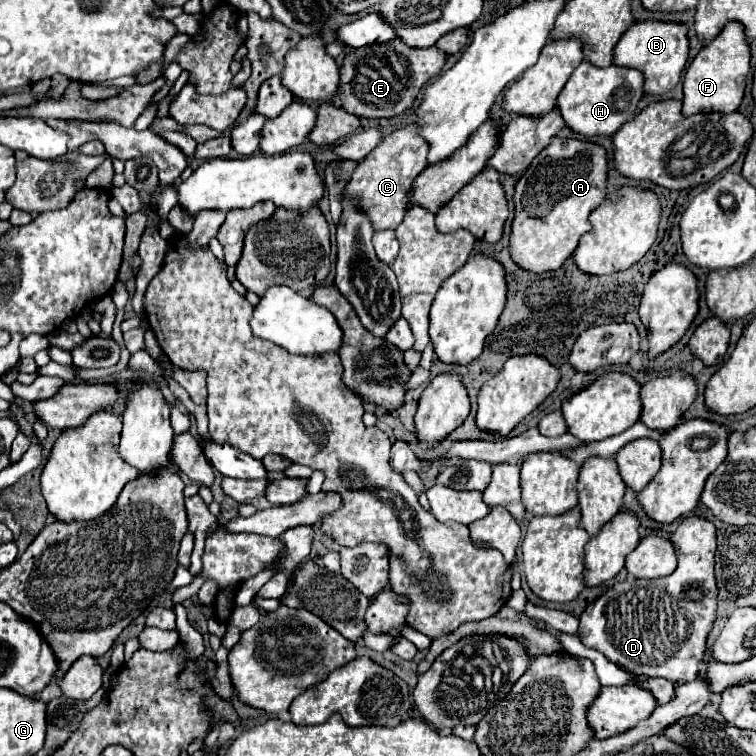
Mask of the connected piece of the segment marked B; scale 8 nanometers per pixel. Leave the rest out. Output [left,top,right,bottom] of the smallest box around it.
[614,20,688,94]

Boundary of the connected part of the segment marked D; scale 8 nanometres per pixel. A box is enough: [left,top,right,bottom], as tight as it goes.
[578,516,718,682]

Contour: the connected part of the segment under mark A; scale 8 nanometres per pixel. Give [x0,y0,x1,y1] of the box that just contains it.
[510,138,608,272]

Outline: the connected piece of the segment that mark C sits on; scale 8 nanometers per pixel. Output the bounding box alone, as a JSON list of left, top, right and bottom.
[344,122,428,230]

